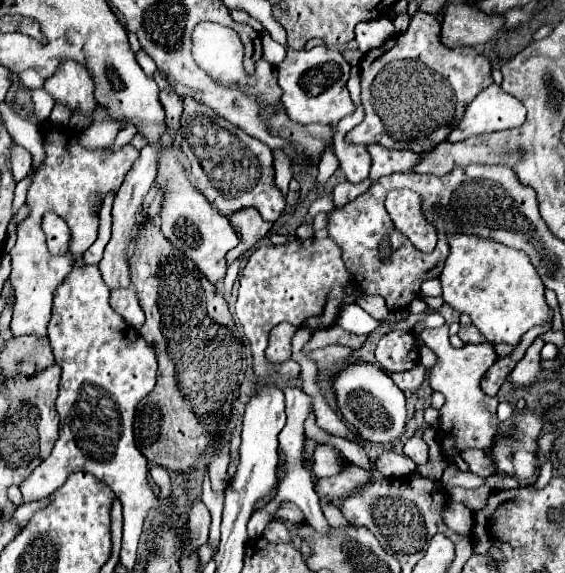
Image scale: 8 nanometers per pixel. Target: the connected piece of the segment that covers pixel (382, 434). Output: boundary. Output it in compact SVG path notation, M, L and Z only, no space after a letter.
M351 364L341 370L333 380L333 390L337 394L337 404L343 412L347 424L351 424L363 438L381 444L393 444L407 434L407 408L405 394L395 386L395 382L377 366L371 364Z

